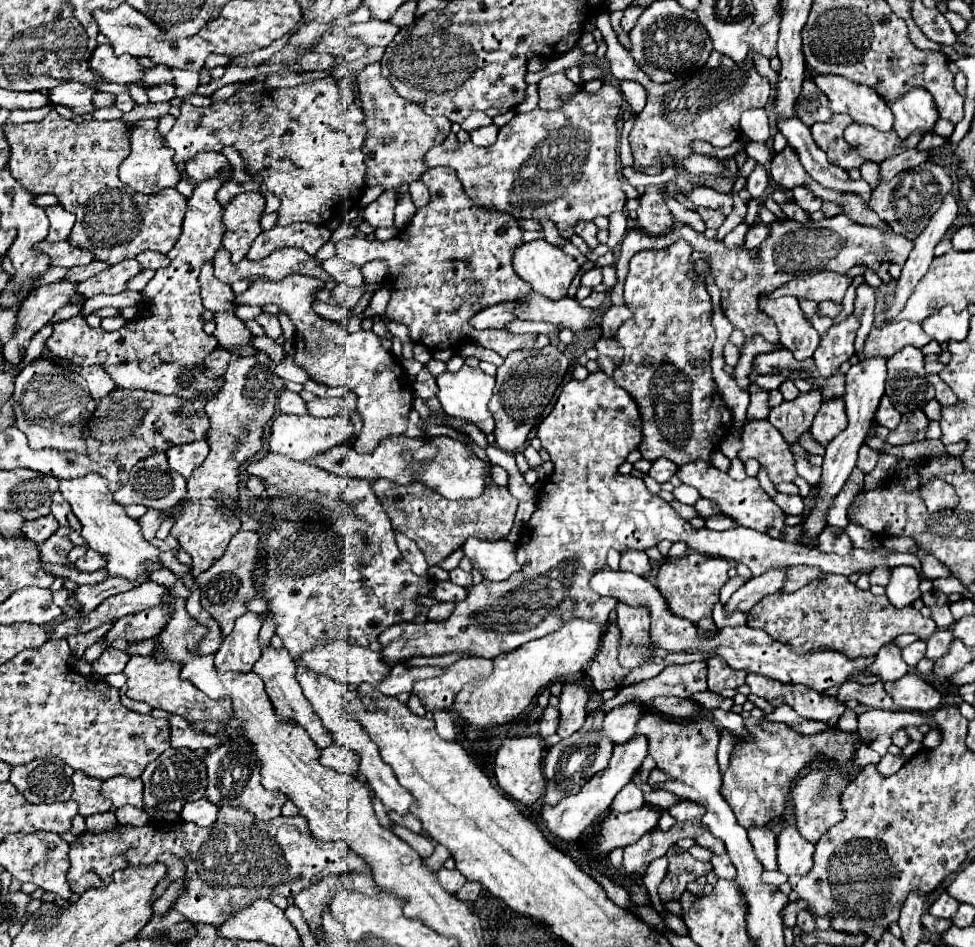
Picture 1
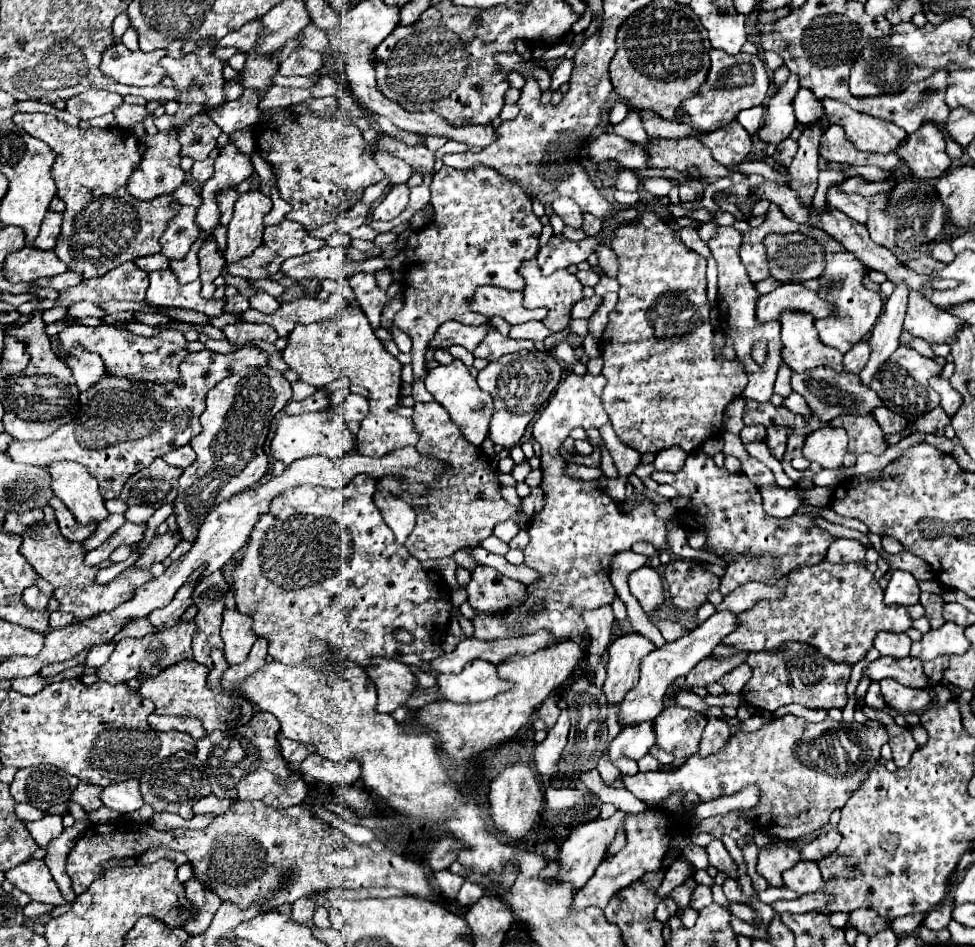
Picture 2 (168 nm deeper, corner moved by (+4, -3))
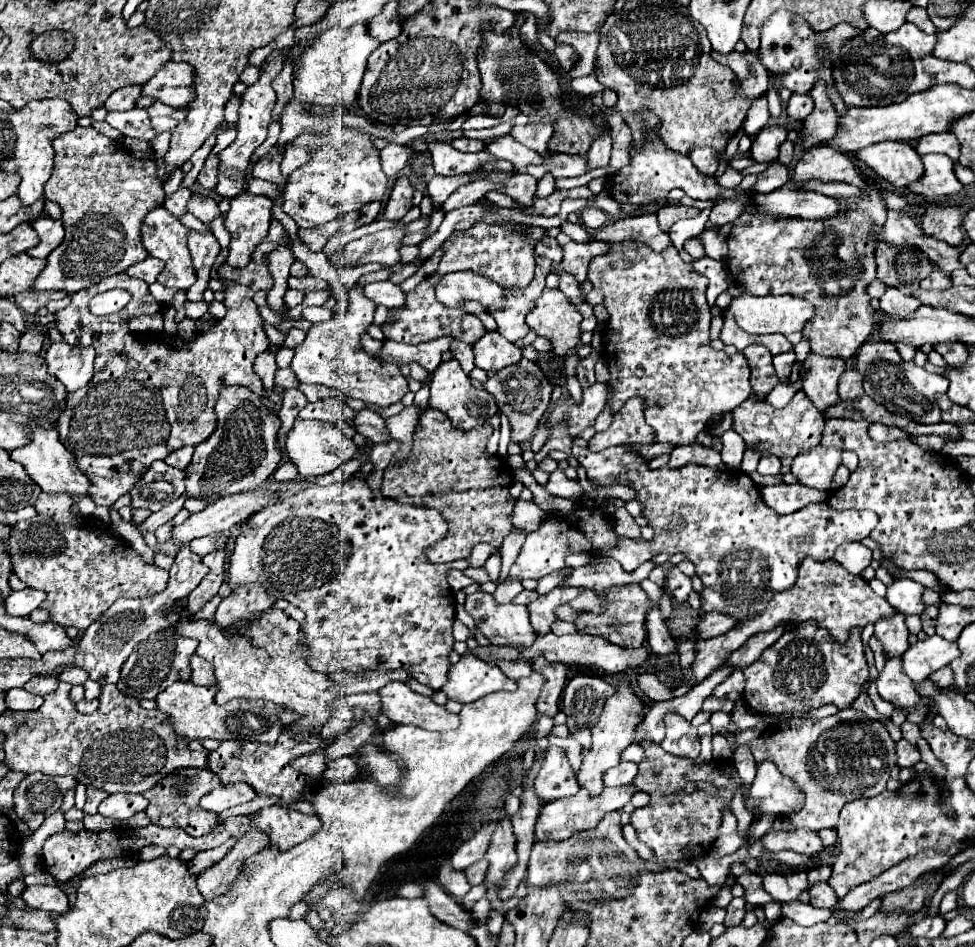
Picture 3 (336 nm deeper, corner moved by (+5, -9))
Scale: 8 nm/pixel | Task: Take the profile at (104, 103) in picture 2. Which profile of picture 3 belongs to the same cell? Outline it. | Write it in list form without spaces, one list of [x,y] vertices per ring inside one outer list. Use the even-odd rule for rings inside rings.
[[[123,87],[115,93],[111,93],[111,97],[107,97],[105,101],[105,109],[107,111],[129,111],[135,107],[135,99],[141,95],[141,87]]]

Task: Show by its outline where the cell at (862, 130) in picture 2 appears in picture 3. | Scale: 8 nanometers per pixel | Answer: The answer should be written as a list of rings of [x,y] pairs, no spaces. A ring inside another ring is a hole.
[[[903,141],[871,145],[867,149],[859,149],[855,157],[895,187],[905,187],[909,181],[915,181],[923,175],[921,157],[909,143]]]

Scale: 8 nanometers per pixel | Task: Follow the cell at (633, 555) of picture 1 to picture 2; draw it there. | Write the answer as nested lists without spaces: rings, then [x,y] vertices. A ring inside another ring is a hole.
[[[644,565],[630,573],[628,583],[630,583],[632,595],[638,599],[646,615],[652,615],[662,607],[664,587],[662,587],[662,577],[656,569],[652,569],[650,565]]]

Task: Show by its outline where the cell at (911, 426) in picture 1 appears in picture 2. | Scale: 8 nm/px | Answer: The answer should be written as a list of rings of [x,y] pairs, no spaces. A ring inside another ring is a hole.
[[[942,407],[932,409],[928,415],[922,415],[920,419],[912,421],[907,428],[914,427],[920,433],[934,433],[934,435],[944,435],[944,427],[950,425],[950,417],[944,413]]]

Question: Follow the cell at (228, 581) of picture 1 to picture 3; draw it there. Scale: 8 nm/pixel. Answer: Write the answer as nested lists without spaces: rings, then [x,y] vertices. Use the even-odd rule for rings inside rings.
[[[193,655],[191,659],[191,681],[195,681],[195,685],[215,685],[215,677],[211,673],[211,663],[203,661],[201,657]]]

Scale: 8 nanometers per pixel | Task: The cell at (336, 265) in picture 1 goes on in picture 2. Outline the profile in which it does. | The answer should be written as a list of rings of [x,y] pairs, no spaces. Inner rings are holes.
[[[356,273],[350,277],[350,287],[354,289],[354,295],[362,307],[362,311],[368,315],[370,325],[376,329],[380,325],[380,313],[386,305],[388,297],[386,291],[378,287],[376,277],[372,273]]]

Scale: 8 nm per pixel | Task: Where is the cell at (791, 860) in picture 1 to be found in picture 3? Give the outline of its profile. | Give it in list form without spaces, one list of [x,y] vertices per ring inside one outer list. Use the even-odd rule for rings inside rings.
[[[813,883],[807,887],[807,893],[811,897],[811,905],[813,907],[827,907],[827,909],[835,909],[837,903],[837,895],[835,891],[827,885],[827,883]]]

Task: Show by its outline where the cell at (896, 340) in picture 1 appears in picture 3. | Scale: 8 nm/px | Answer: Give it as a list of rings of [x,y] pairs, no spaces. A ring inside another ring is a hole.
[[[851,365],[839,379],[839,397],[841,399],[857,399],[863,395],[863,375]]]

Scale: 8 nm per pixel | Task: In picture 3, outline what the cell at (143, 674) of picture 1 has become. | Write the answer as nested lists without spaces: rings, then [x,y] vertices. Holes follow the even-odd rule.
[[[175,681],[163,693],[159,693],[157,707],[169,715],[169,721],[177,733],[189,739],[205,739],[213,737],[219,741],[225,739],[247,739],[257,743],[275,743],[279,733],[283,731],[283,721],[295,721],[295,713],[287,713],[277,705],[249,699],[233,699],[225,705],[215,705],[215,687],[199,687],[193,681]]]

